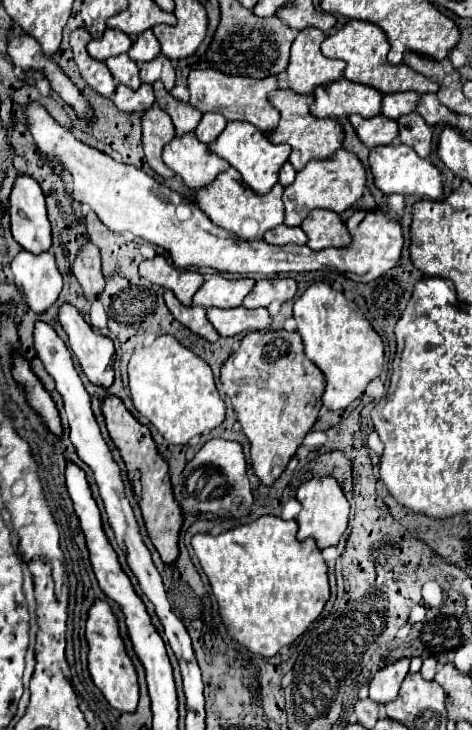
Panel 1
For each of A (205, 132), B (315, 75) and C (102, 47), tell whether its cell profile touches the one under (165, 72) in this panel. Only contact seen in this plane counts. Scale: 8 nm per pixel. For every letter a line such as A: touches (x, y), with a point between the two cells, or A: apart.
A: apart
B: apart
C: apart

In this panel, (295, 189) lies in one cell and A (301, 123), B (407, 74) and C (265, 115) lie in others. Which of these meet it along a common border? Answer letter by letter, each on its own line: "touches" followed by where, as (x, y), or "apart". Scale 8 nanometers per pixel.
A: touches (319, 158)
B: apart
C: apart

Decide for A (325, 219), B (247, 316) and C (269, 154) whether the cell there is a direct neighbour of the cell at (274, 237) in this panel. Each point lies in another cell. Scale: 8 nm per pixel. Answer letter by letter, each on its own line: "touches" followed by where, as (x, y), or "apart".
A: touches (304, 234)
B: apart
C: apart

